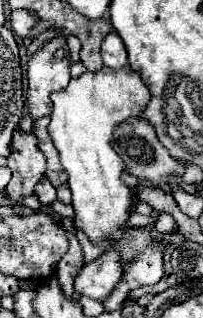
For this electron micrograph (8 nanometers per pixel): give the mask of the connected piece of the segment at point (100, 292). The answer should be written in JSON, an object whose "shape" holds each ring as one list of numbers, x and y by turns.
{"shape":[[107,251,91,263,85,263,75,279,75,291,103,301,121,279,121,251]]}

